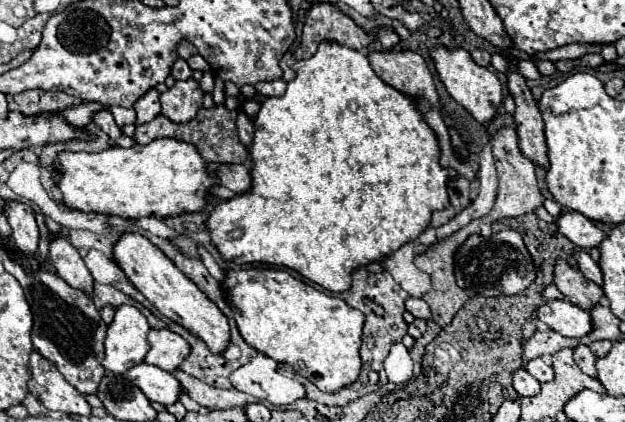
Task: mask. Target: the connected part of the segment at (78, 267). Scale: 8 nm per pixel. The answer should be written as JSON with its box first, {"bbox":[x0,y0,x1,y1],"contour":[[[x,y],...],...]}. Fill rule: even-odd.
{"bbox":[49,237,93,295],"contour":[[[57,237],[49,243],[49,263],[55,273],[65,279],[71,287],[85,291],[87,295],[93,291],[93,277],[83,263],[79,251],[63,237]]]}

